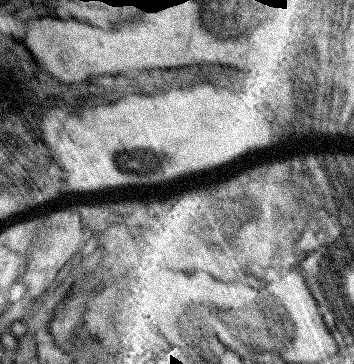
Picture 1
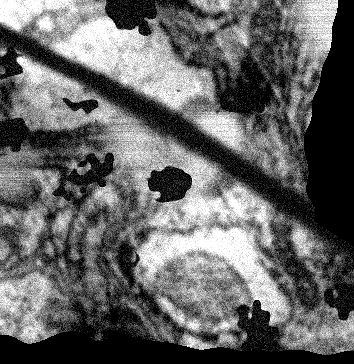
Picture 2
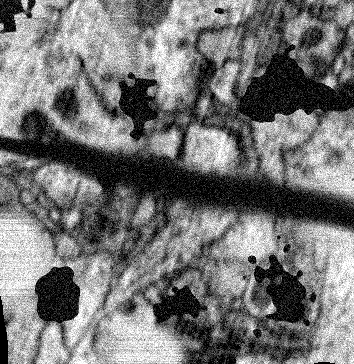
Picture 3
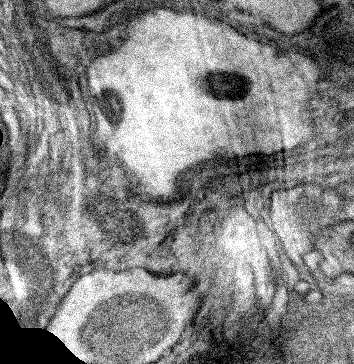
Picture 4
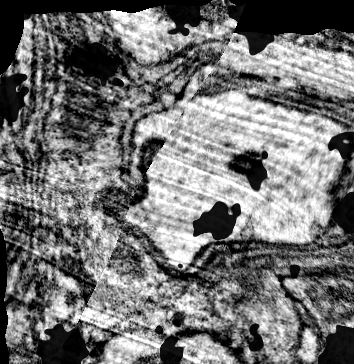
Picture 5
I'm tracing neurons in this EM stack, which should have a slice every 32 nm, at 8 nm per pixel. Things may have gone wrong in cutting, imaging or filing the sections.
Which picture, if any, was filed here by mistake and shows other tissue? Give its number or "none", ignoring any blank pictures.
3

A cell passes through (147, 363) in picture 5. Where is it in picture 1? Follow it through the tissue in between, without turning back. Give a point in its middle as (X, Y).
(265, 311)

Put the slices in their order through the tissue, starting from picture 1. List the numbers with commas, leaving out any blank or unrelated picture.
1, 4, 2, 5

